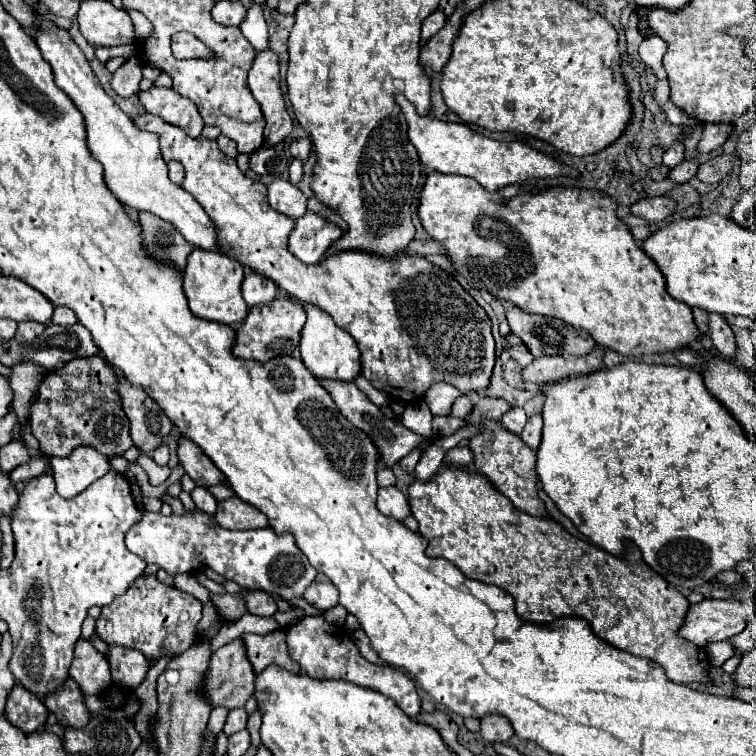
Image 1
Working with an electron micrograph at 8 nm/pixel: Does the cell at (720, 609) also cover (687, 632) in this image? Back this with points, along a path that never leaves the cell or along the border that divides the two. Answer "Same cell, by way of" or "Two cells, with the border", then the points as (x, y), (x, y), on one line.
Same cell, by way of (719, 626), (699, 627)

